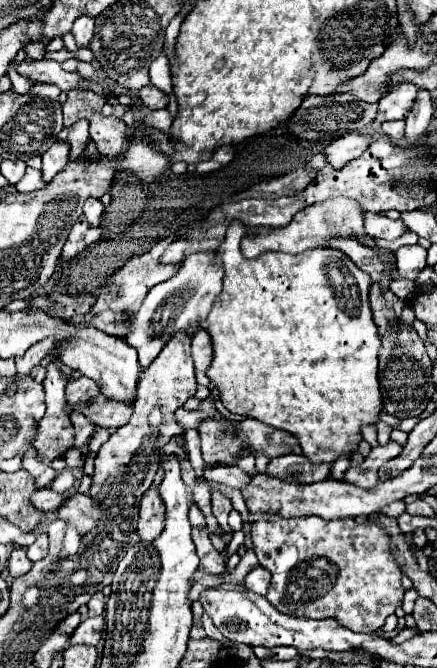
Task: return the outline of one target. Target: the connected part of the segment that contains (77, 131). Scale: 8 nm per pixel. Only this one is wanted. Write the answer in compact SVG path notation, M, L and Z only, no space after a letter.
M78 121L74 123L72 127L66 127L60 131L58 135L60 141L66 141L70 145L70 159L78 159L80 153L84 153L88 141L90 141L90 135L88 135L88 121Z

